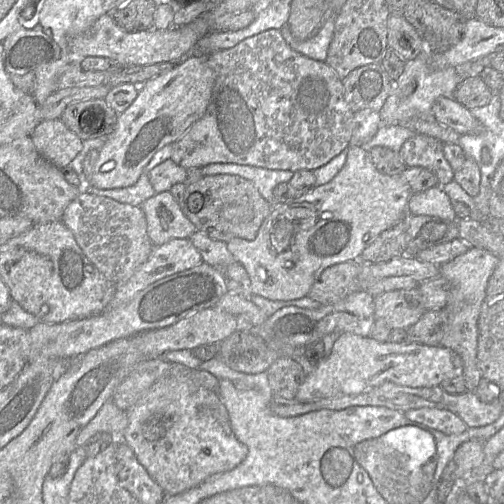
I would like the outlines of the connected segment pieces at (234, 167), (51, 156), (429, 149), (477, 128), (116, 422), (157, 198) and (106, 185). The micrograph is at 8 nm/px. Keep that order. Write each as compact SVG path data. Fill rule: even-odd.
M214 163L201 168L203 176L230 174L251 181L268 202L273 203L273 190L280 183L287 183L293 177L290 170L267 169L235 163Z
M59 119L40 122L30 138L39 154L55 167L67 167L82 149L82 140Z
M415 134L403 143L398 153L406 167L420 166L431 170L438 179L437 186L443 186L454 177L454 170L444 157L443 144L434 137Z
M438 97L432 106L432 117L439 124L449 127L460 135L478 134L483 131L482 124L470 110L453 97Z
M112 399L106 401L96 416L79 432L76 445L84 446L96 434L108 434L120 440L126 427L128 418L125 411L116 406Z
M169 191L156 193L140 207L145 215L148 237L154 246L177 238L189 239L197 231Z
M191 56L168 72L139 85L138 96L117 116L113 131L99 150L89 184L98 189L124 188L133 185L143 173L153 155L167 144L172 144L206 112L215 85L215 73L207 63L207 56Z

